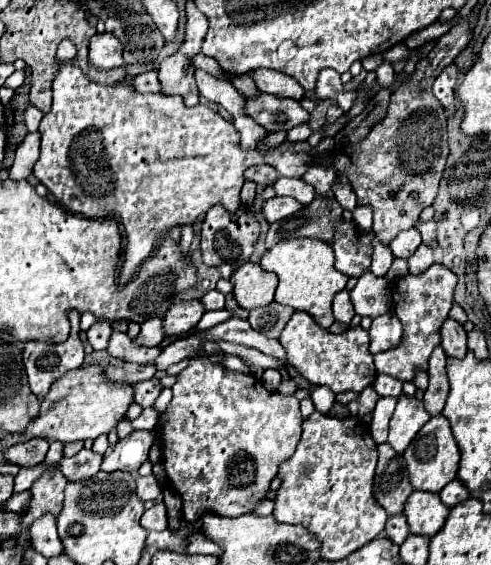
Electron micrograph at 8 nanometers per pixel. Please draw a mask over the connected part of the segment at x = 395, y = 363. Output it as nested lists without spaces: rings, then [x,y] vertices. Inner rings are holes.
[[[432,265],[422,275],[406,275],[396,281],[394,287],[394,313],[402,323],[402,343],[390,351],[374,355],[378,373],[390,375],[400,381],[412,381],[416,371],[428,371],[428,357],[434,347],[440,345],[440,327],[452,307],[452,293],[456,287],[456,275],[442,265]]]

